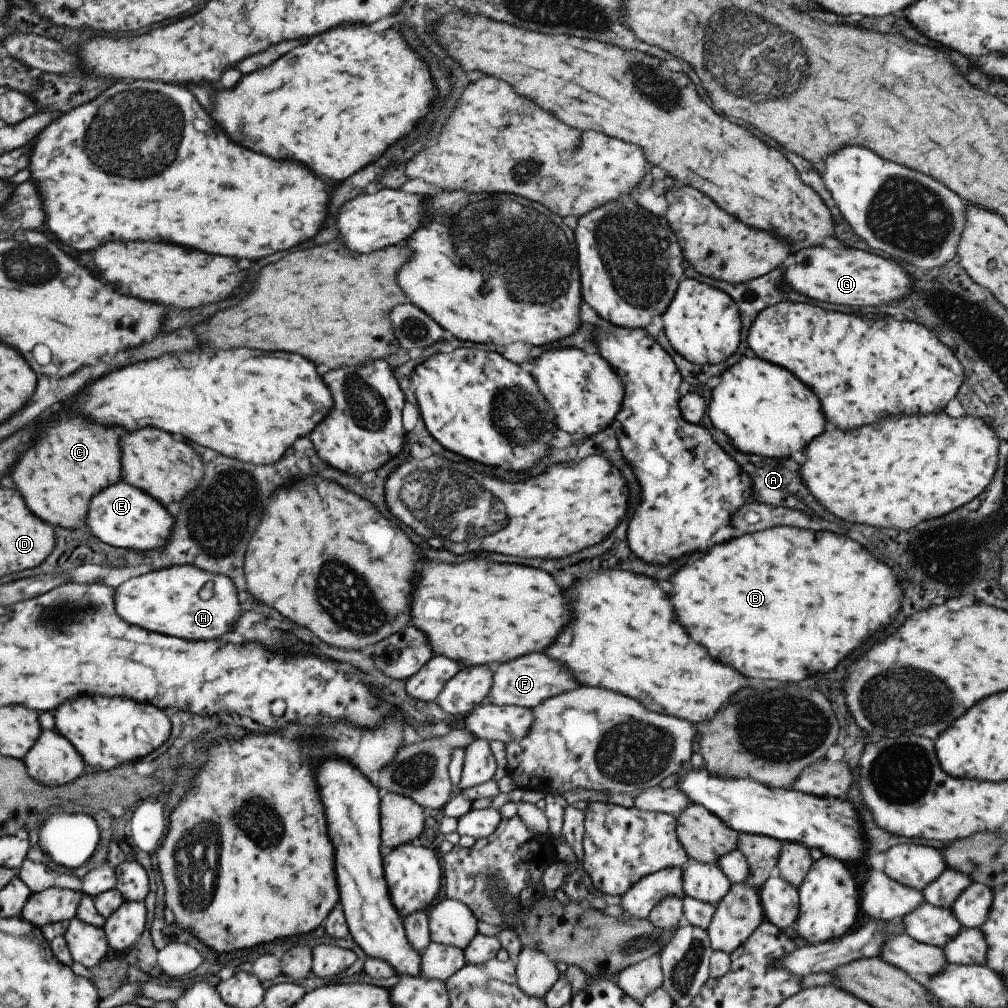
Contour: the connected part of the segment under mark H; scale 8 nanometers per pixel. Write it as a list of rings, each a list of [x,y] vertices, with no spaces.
[[[191,565],[168,566],[130,578],[115,588],[113,604],[115,614],[127,624],[183,640],[215,640],[233,626],[241,608],[230,578]]]

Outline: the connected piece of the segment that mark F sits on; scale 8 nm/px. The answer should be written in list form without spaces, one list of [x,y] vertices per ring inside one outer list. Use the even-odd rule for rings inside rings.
[[[527,654],[493,666],[491,690],[487,693],[485,702],[493,706],[517,705],[532,709],[544,700],[549,700],[571,688],[575,688],[575,682],[569,680],[569,672],[559,662],[553,662],[545,654]]]

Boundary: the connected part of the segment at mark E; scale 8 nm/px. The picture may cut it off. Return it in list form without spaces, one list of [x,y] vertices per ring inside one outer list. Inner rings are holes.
[[[123,480],[107,486],[105,490],[99,490],[89,500],[85,523],[91,530],[91,534],[101,542],[115,548],[126,548],[134,553],[157,550],[173,534],[171,509],[158,503],[146,492],[129,486],[129,483]]]

